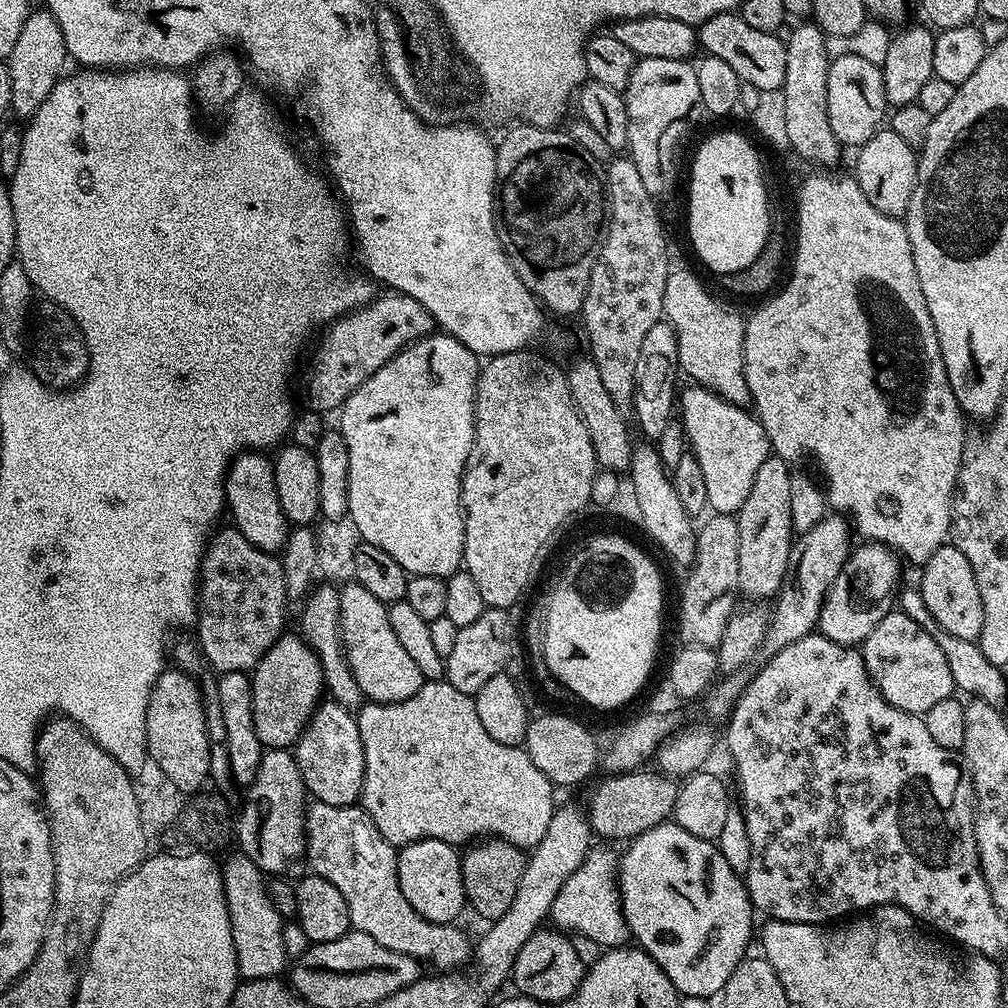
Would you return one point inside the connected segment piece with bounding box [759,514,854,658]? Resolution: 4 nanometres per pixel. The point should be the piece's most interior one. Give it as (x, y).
(817, 557)

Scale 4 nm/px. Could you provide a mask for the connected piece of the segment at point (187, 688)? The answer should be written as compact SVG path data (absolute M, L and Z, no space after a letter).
M179 670L161 672L146 706L148 755L159 775L161 772L174 787L188 792L184 794L195 793L201 787L199 784L209 779L212 745L206 730L202 688L192 680L195 679L189 673Z

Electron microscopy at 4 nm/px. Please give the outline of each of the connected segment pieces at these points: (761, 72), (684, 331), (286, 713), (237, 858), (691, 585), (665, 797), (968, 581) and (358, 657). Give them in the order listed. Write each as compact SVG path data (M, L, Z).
M736 12L714 14L714 18L705 20L698 28L698 44L707 55L722 58L738 74L738 78L750 86L758 86L765 94L779 93L786 82L787 43L779 40L774 32L754 30Z
M680 268L669 271L666 278L663 319L674 330L678 342L680 372L688 375L689 381L699 387L709 388L722 399L741 406L749 403L750 397L744 377L744 325L745 317L731 312L719 304L692 272Z
M281 634L250 673L254 730L258 730L258 738L265 749L291 749L325 695L322 670L312 648L299 635L288 635Z
M233 851L233 856L222 860L220 873L224 883L224 897L230 914L230 930L234 938L236 965L244 980L271 980L281 975L284 968L284 926L278 910L271 900L265 873L250 862L243 852Z
M712 514L709 517L704 525L699 525L696 533L696 557L687 569L688 577L685 578L684 589L680 592L680 636L689 645L715 649L722 634L726 634L726 626L732 613L738 608L738 522L732 514Z
M637 770L623 774L612 774L592 792L586 803L588 825L601 841L624 840L631 842L636 837L654 830L654 826L665 823L672 816L676 801L677 781L659 771Z
M951 542L943 544L922 565L918 587L926 610L934 614L934 622L942 626L954 638L966 638L979 641L982 634L982 598L978 595L978 582L974 582L974 570L970 570L970 561L962 550L955 548Z
M349 582L340 593L340 637L350 670L358 686L362 686L365 697L377 704L402 702L426 683L424 676L414 666L410 654L398 642L398 634L390 626L387 607L366 586Z

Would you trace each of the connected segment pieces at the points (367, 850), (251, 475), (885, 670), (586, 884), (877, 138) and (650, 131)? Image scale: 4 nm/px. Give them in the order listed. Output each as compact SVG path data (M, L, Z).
M312 800L304 813L304 829L308 831L307 867L326 878L330 886L338 886L342 898L346 898L355 931L370 934L374 942L398 950L398 954L410 954L421 962L432 960L436 970L456 970L469 963L473 945L464 944L464 936L455 923L430 922L406 902L398 882L397 849L378 834L378 826L374 826L363 807L339 808Z
M245 450L228 465L228 474L224 478L224 498L227 511L232 511L231 523L246 537L251 544L262 550L276 554L283 549L288 540L290 525L288 519L282 514L282 502L278 502L278 490L274 482L274 463L268 460L263 451Z
M888 612L865 638L862 655L874 686L882 698L898 710L923 714L930 710L930 706L942 702L942 698L953 695L956 688L950 666L942 654L942 646L938 646L938 642L934 642L934 638L905 612Z
M593 846L589 850L582 866L578 866L578 870L574 870L570 878L566 878L562 890L558 890L558 898L554 898L554 906L550 913L551 923L557 929L567 930L577 937L585 936L596 944L604 944L600 946L605 949L627 945L630 940L624 907L620 904L618 887L620 856L608 848L611 847Z
M890 130L874 133L865 144L859 145L856 156L854 175L858 186L862 186L862 194L870 198L870 206L882 210L882 214L904 218L908 215L910 198L916 185L917 149L910 147L898 134Z
M674 58L637 59L634 74L622 93L626 115L630 117L627 151L638 166L646 190L653 198L661 198L676 184L680 172L680 143L688 131L705 115L698 74L688 60Z

